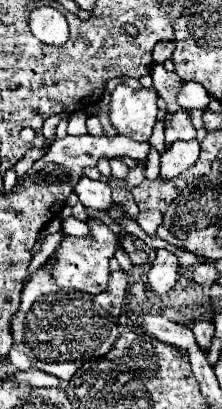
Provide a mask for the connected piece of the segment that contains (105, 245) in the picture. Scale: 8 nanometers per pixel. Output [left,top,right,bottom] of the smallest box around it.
[52,220,118,294]

